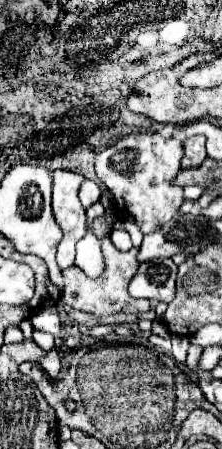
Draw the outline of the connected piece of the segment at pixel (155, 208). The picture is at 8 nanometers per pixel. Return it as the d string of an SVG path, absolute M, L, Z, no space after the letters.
M139 131L121 137L115 145L97 153L95 171L99 181L109 187L115 199L121 199L121 207L117 207L117 211L121 215L127 213L131 221L137 221L143 233L149 233L179 213L179 207L183 203L183 187L173 185L173 179L181 171L181 159L183 143L179 139L167 139L151 131Z

